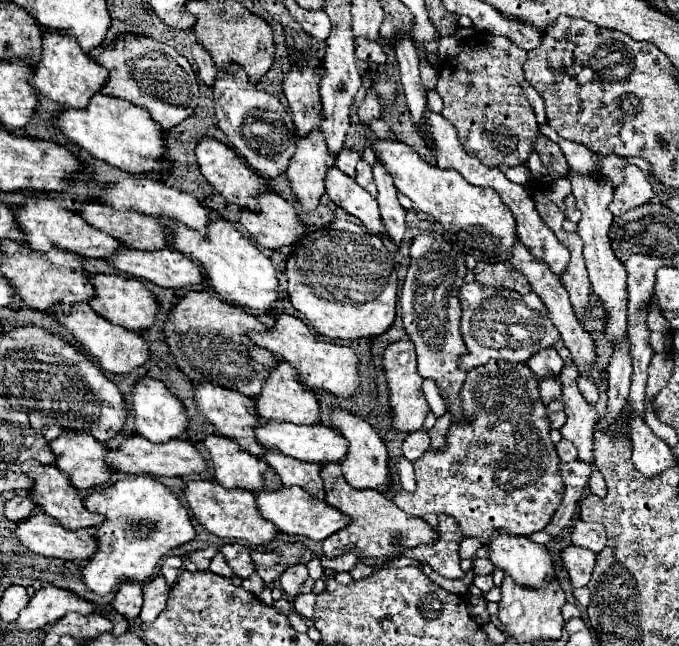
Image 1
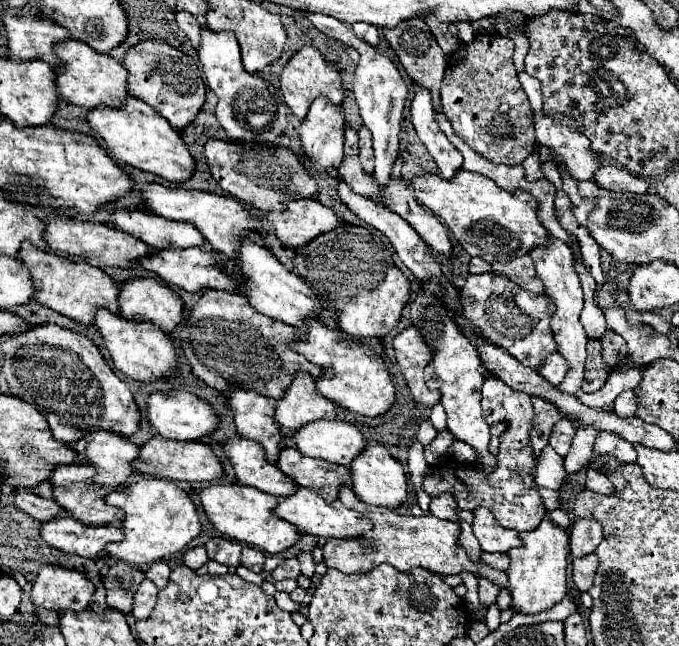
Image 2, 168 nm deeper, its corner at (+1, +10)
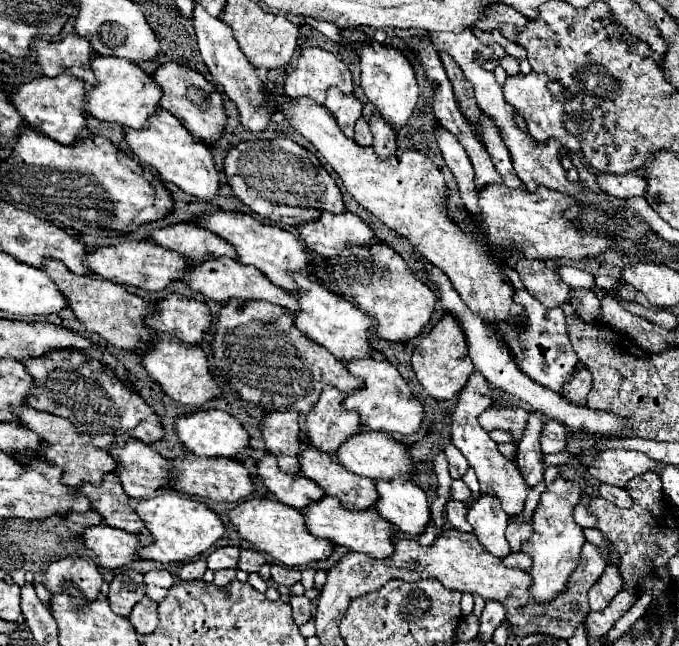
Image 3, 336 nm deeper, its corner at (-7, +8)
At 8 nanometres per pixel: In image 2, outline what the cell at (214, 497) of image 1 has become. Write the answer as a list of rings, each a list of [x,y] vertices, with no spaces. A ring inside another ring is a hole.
[[[209,484],[199,492],[203,510],[209,518],[209,522],[221,532],[227,534],[233,540],[245,542],[249,546],[257,546],[269,554],[279,554],[285,548],[293,546],[299,538],[299,532],[293,524],[275,518],[271,514],[271,508],[277,504],[277,496],[271,496],[267,492],[259,492],[251,486],[243,484]]]

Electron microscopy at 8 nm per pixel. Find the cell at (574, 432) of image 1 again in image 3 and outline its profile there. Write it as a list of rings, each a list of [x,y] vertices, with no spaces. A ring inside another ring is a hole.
[[[573,266],[559,268],[559,276],[565,284],[569,284],[569,288],[593,288],[595,286],[595,278],[589,272],[583,272]]]

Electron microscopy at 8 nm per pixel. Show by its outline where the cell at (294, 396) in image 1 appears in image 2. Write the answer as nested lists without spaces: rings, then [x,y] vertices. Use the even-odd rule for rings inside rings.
[[[309,372],[293,376],[275,406],[275,420],[285,432],[293,432],[311,420],[333,420],[335,404],[315,392],[315,380]]]

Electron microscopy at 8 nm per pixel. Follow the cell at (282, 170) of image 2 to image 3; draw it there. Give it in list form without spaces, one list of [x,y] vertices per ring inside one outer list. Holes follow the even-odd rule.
[[[289,138],[239,144],[227,152],[223,168],[233,194],[249,206],[251,212],[275,224],[299,226],[301,222],[319,220],[321,212],[345,212],[341,190],[319,158]]]

